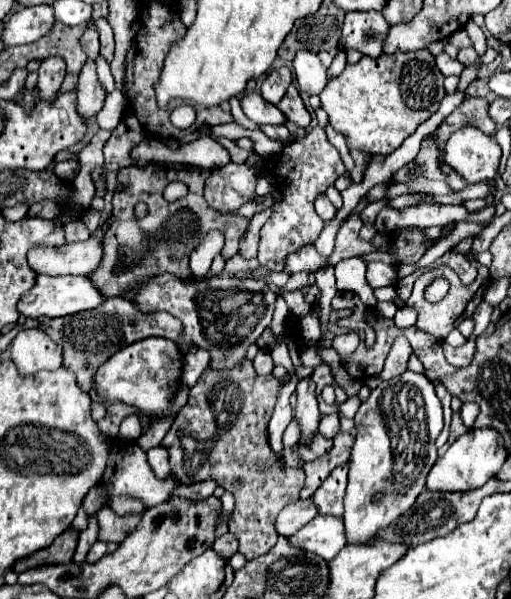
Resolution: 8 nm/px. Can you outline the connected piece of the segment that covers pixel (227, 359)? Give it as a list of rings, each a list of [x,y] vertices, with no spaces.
[[[223,271],[221,275],[205,275],[201,279],[195,279],[193,283],[185,283],[179,279],[169,279],[163,285],[151,281],[147,283],[133,301],[137,303],[141,313],[155,313],[155,311],[167,311],[181,319],[185,325],[183,339],[195,343],[201,349],[209,349],[211,363],[209,367],[217,369],[231,369],[237,365],[251,343],[255,343],[265,327],[271,323],[275,301],[279,295],[285,295],[289,291],[301,289],[309,279],[309,273],[293,273],[285,287],[279,291],[273,291],[269,285],[253,279],[237,279]]]

